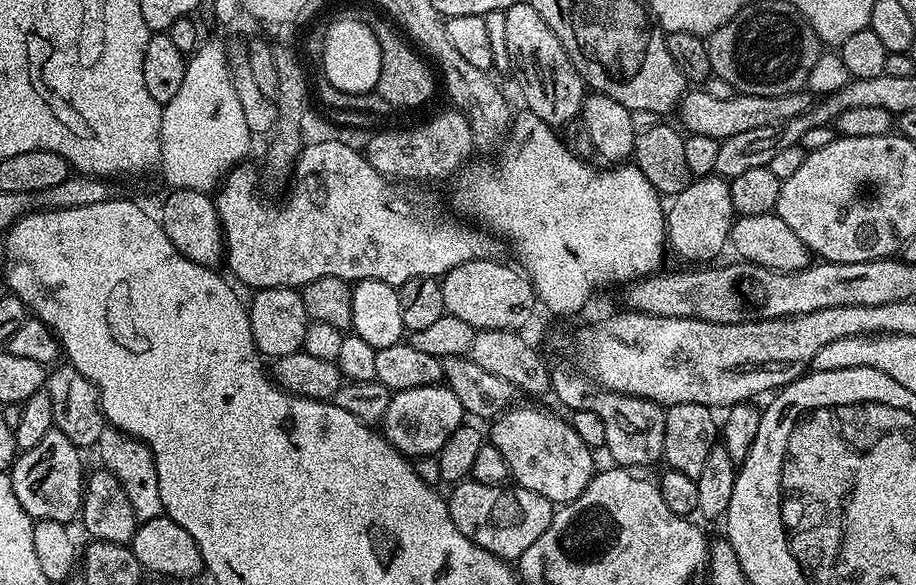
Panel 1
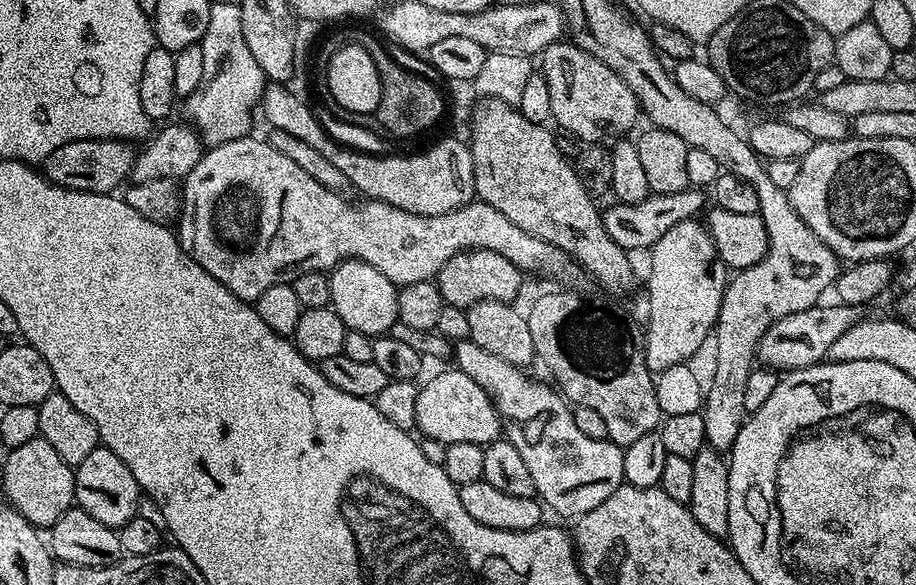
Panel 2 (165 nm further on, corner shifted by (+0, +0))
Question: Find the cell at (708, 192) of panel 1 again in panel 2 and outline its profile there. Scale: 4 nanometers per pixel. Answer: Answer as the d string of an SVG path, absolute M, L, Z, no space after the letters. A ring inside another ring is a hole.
M693 218L678 222L676 225L671 226L670 230L659 238L655 245L650 248L652 254L652 261L648 264L648 328L646 324L646 331L643 333L644 338L644 357L648 363L648 368L653 374L658 374L662 370L666 370L670 366L678 366L679 364L691 361L692 355L703 346L704 343L709 343L710 337L713 335L716 327L716 319L718 318L718 310L722 306L722 298L724 297L724 290L728 287L730 279L729 273L726 271L724 264L720 261L720 257L716 255L716 247L710 238L707 227L703 223L700 224L699 219Z

